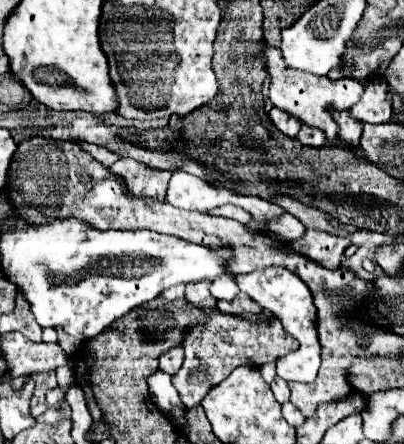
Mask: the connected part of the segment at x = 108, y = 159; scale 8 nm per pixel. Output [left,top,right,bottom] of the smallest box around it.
[72,138,120,166]

